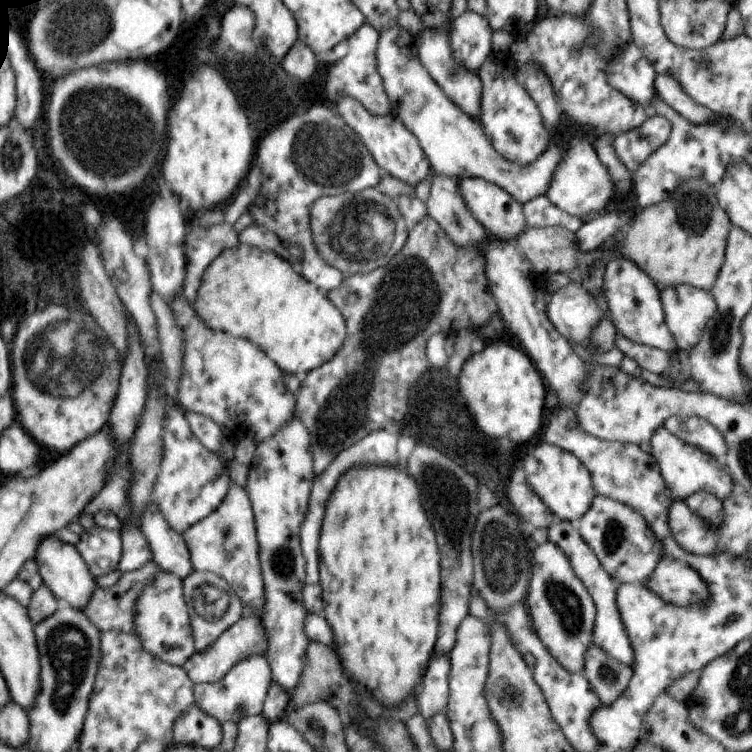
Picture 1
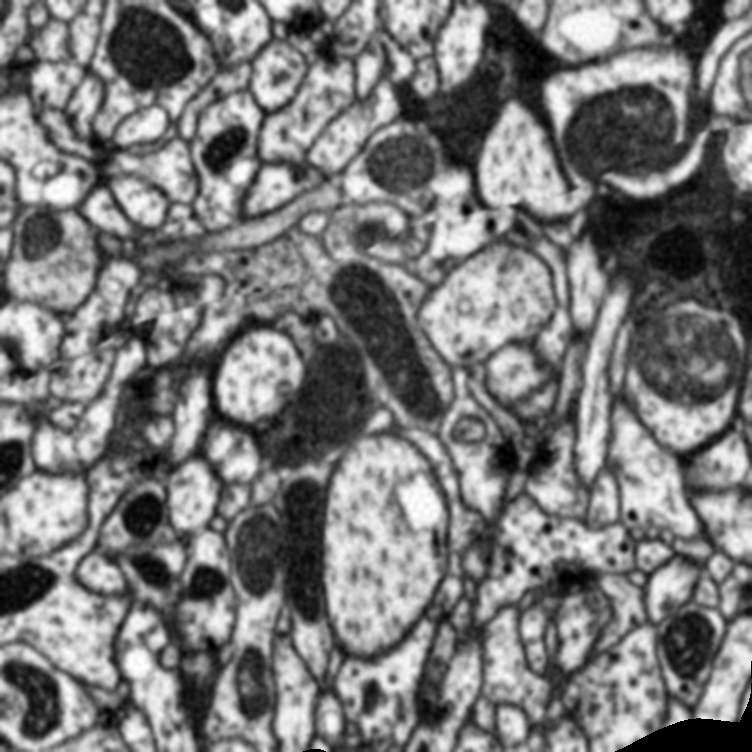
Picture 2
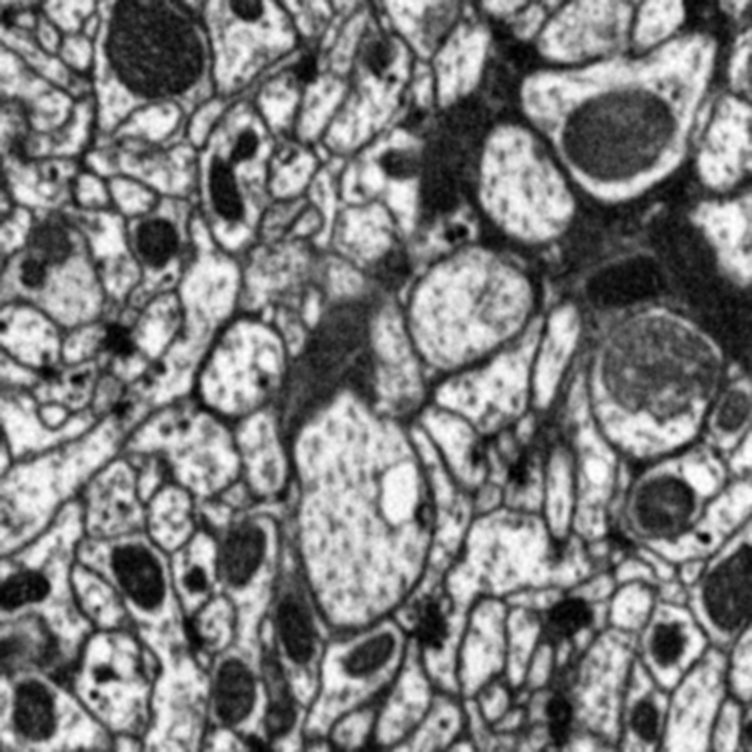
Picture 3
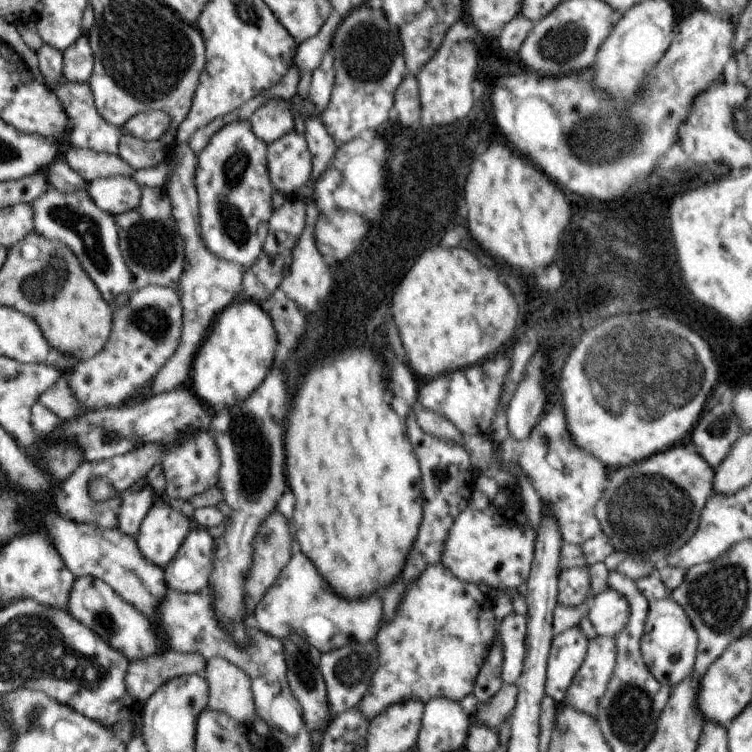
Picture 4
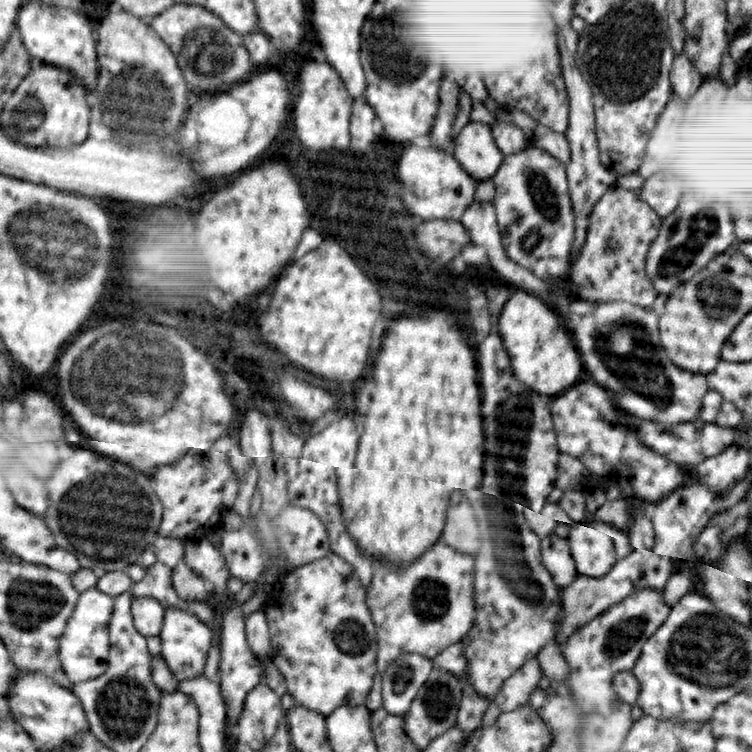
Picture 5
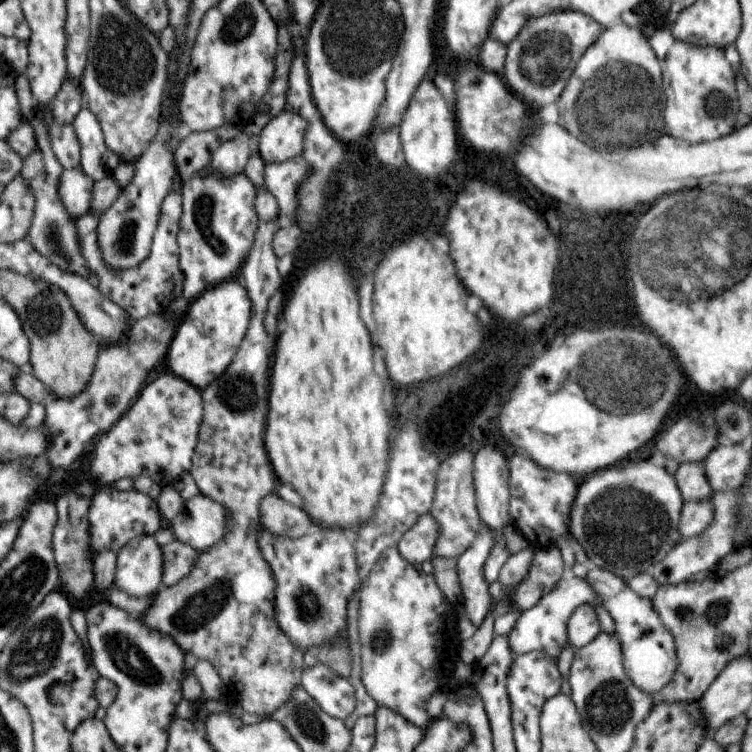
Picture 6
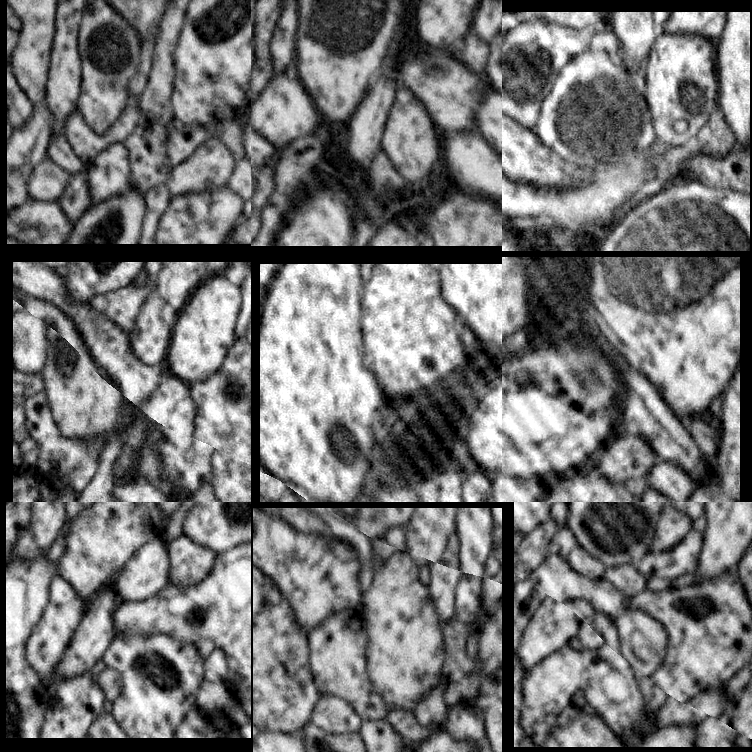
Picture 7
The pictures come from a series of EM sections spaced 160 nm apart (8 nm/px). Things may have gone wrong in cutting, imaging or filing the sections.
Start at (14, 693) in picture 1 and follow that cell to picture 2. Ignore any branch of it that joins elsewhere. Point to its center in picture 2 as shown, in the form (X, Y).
(741, 652)

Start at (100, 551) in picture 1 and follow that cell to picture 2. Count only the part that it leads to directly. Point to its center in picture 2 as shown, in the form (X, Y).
(650, 553)

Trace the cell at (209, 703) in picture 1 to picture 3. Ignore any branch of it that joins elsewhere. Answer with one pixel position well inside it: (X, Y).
(482, 659)

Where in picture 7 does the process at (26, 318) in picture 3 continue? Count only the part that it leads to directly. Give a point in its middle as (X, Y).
(23, 337)

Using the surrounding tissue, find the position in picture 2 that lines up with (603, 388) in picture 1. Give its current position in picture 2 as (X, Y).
(160, 383)

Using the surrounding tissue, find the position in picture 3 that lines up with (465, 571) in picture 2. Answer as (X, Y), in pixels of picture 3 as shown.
(453, 576)

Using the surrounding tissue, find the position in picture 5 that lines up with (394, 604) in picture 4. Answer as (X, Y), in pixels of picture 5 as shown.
(349, 602)

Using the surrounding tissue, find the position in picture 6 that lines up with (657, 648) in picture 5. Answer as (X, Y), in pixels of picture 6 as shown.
(86, 650)

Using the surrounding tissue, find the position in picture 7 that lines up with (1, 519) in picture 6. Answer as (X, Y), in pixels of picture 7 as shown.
(17, 511)

